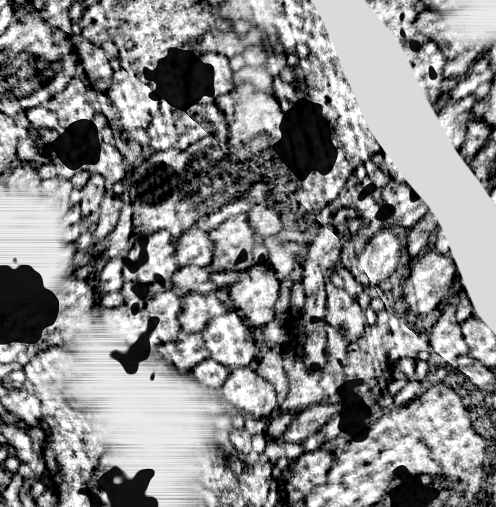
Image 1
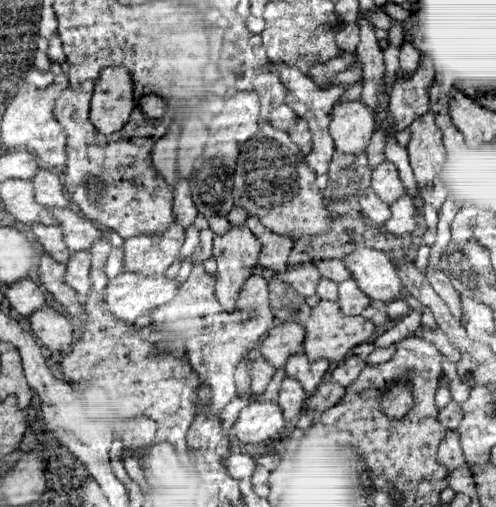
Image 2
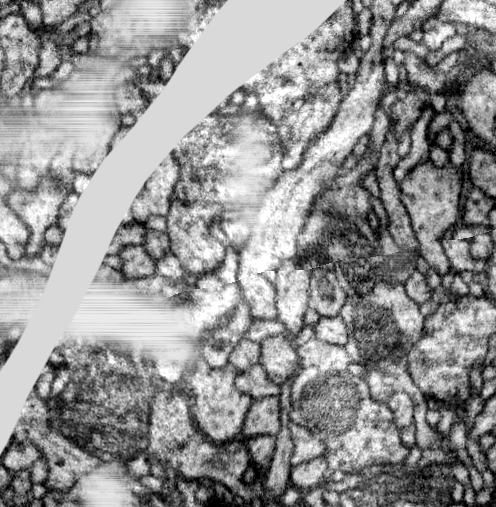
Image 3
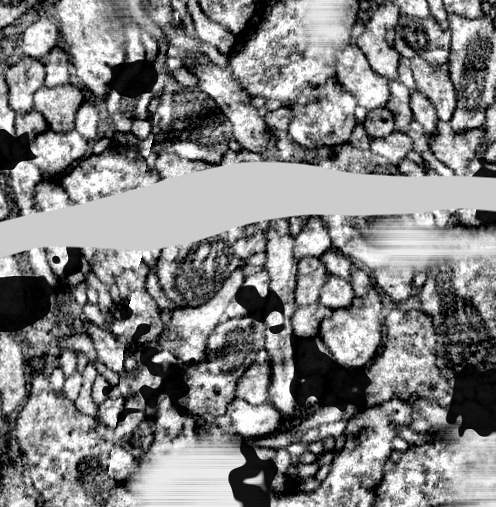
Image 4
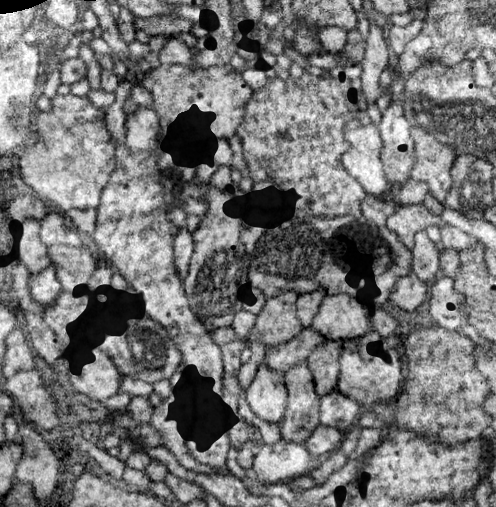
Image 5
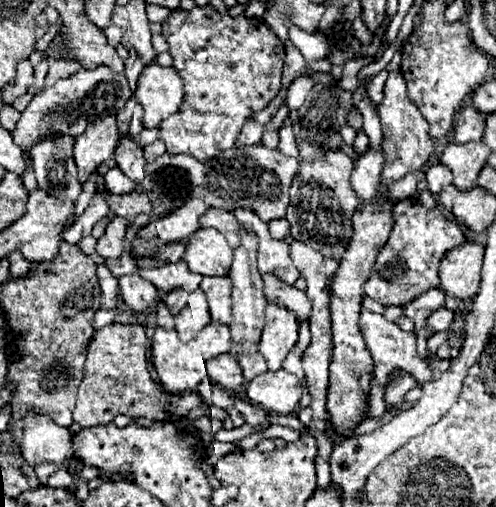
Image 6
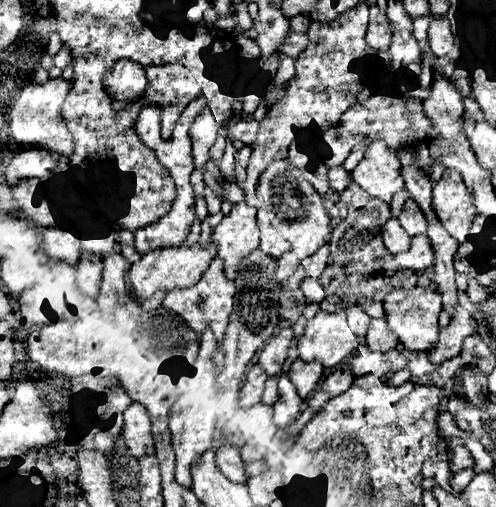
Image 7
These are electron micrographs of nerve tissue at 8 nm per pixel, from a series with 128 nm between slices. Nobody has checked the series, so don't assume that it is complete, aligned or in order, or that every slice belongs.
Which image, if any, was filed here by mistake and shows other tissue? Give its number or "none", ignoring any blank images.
none

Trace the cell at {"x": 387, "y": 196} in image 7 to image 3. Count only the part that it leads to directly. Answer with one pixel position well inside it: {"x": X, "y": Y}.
{"x": 162, "y": 174}

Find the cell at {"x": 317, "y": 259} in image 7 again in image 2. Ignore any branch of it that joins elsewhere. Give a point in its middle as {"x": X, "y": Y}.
{"x": 274, "y": 250}

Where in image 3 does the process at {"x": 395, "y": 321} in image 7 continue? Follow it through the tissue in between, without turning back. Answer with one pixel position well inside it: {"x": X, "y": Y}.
{"x": 282, "y": 361}

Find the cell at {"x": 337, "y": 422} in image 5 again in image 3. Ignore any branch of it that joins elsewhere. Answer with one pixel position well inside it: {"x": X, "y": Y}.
{"x": 264, "y": 417}

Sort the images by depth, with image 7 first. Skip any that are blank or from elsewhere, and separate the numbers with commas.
7, 2, 1, 5, 6, 4, 3

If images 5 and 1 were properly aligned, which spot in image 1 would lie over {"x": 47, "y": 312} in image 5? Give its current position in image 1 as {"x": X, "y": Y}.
{"x": 478, "y": 165}

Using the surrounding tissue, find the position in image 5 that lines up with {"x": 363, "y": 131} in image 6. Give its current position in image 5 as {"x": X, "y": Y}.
{"x": 163, "y": 217}

